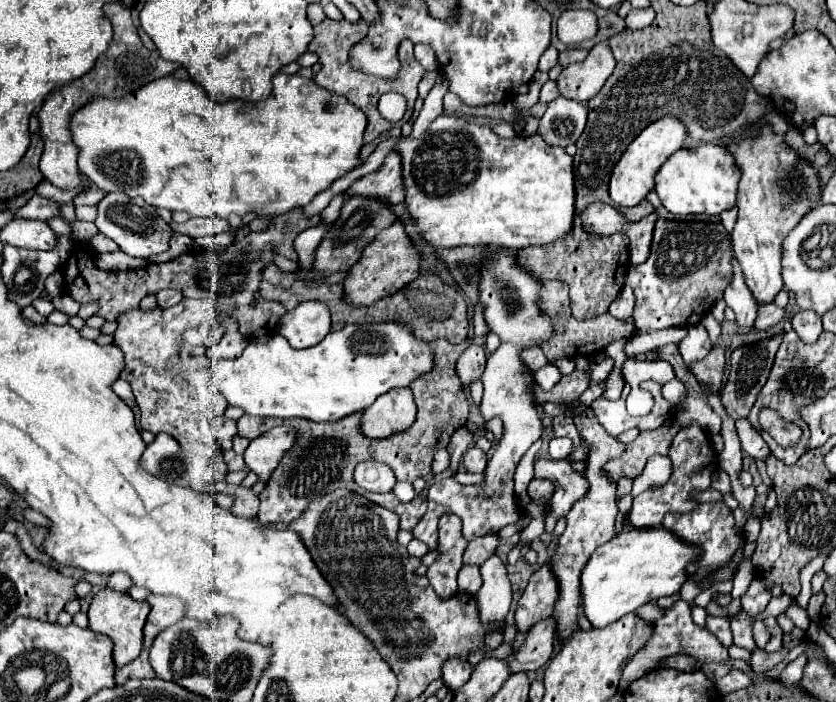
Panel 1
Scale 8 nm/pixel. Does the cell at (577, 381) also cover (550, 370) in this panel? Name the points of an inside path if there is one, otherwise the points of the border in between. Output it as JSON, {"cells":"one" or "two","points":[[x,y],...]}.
{"cells":"two","points":[[535,384],[538,384],[545,391],[550,391],[563,377]]}

